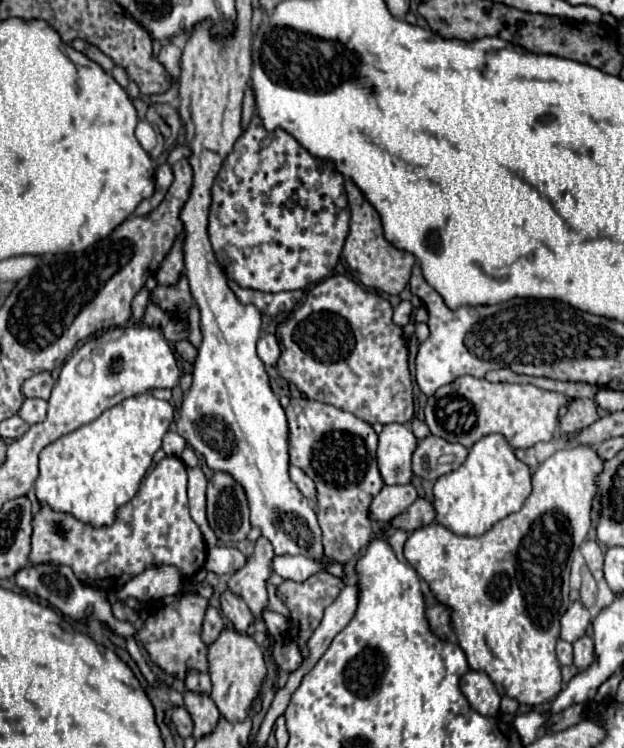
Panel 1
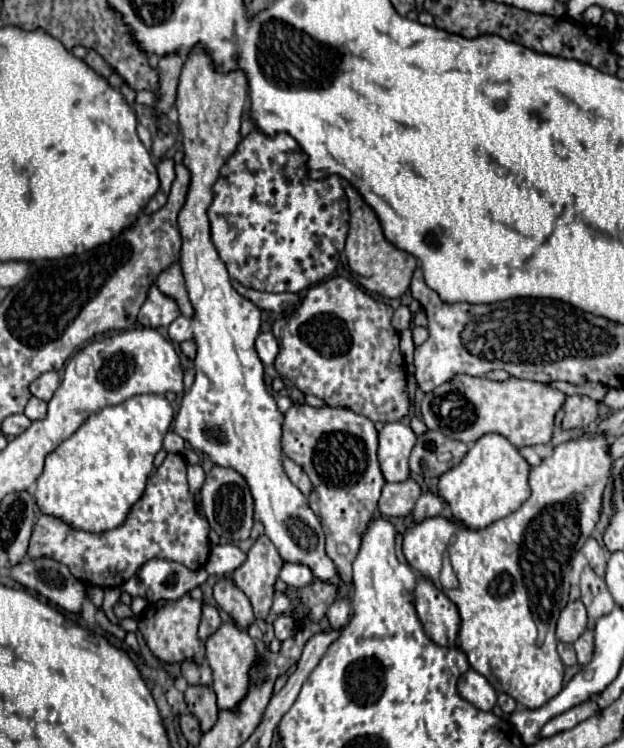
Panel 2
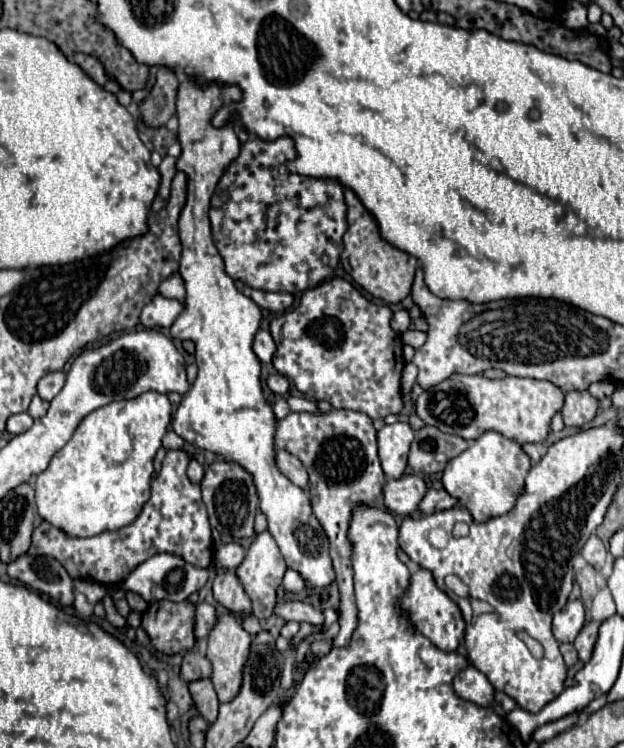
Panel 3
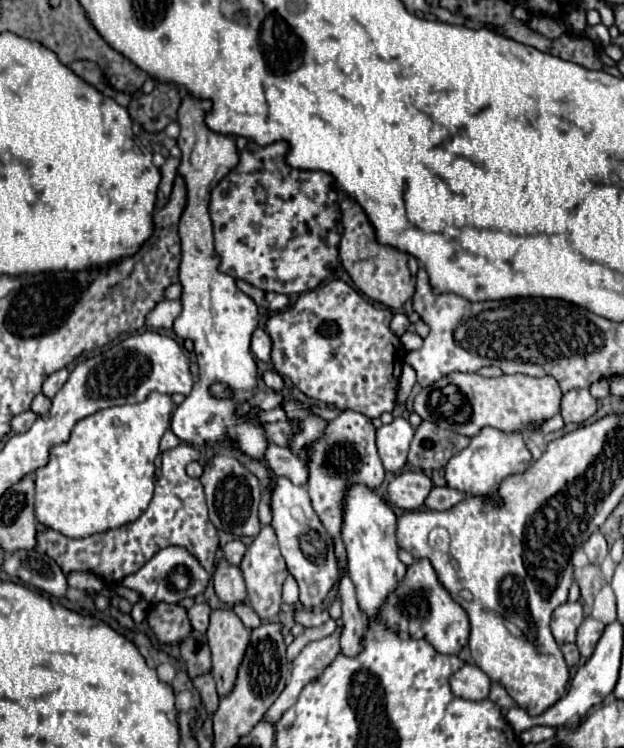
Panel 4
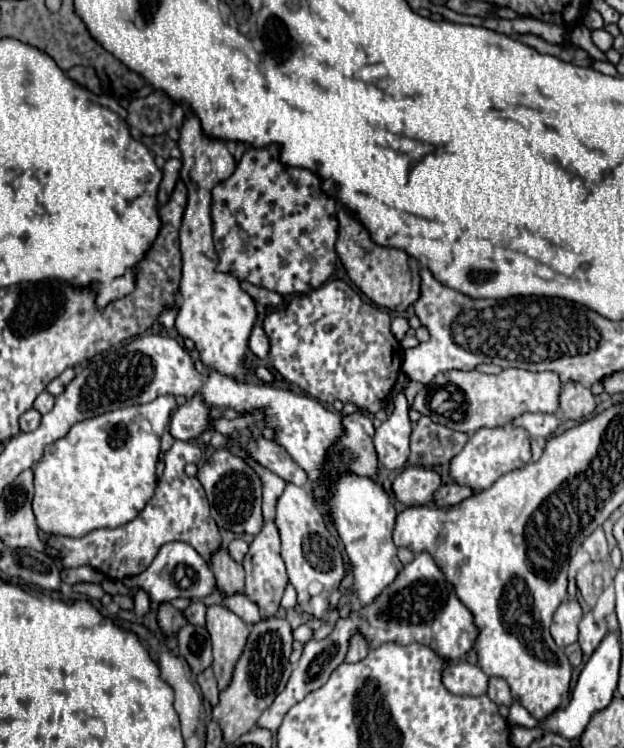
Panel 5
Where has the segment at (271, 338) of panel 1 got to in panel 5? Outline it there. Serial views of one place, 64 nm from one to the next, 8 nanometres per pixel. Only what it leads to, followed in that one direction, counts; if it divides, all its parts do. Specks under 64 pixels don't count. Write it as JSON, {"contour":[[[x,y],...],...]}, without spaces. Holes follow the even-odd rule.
{"contour":[[[254,326],[252,336],[250,336],[250,350],[252,350],[260,360],[264,360],[264,358],[268,356],[268,336],[264,334],[262,326]]]}

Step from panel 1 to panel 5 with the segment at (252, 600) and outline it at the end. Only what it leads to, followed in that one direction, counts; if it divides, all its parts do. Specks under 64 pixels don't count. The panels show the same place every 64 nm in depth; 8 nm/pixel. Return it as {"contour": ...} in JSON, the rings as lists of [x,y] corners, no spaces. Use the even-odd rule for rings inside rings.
{"contour":[[[266,522],[264,528],[260,530],[260,534],[252,540],[248,554],[244,556],[242,566],[244,566],[244,572],[246,572],[246,590],[244,590],[244,594],[258,606],[262,618],[274,616],[280,608],[282,592],[288,584],[288,574],[286,574],[286,568],[284,568],[284,560],[280,558],[280,536],[276,532],[274,522]]]}

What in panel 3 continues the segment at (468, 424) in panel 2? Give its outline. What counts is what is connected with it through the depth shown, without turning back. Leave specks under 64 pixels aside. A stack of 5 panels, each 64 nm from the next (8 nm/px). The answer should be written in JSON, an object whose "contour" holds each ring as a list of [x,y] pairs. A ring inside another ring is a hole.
{"contour":[[[452,374],[442,384],[422,392],[416,402],[416,412],[426,426],[436,426],[446,434],[456,434],[464,440],[476,440],[480,434],[494,430],[518,444],[526,444],[544,442],[548,438],[550,420],[562,408],[562,404],[564,392],[546,380],[514,376],[490,380],[482,374]]]}

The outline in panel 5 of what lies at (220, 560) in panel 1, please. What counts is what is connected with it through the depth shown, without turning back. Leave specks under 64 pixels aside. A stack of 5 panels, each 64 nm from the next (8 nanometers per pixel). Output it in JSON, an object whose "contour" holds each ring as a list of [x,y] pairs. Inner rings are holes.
{"contour":[[[236,538],[236,540],[232,540],[232,542],[228,544],[228,554],[230,554],[236,562],[242,562],[242,558],[244,558],[246,552],[248,552],[248,544],[246,544],[244,540],[240,540],[240,538]]]}

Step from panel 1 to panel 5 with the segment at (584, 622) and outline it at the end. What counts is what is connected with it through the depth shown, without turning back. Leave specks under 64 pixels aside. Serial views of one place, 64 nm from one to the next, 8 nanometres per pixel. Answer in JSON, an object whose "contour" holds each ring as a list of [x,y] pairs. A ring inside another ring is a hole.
{"contour":[[[566,600],[558,606],[558,610],[554,612],[550,632],[560,648],[566,648],[568,644],[576,642],[580,620],[582,620],[582,608],[578,600]]]}

